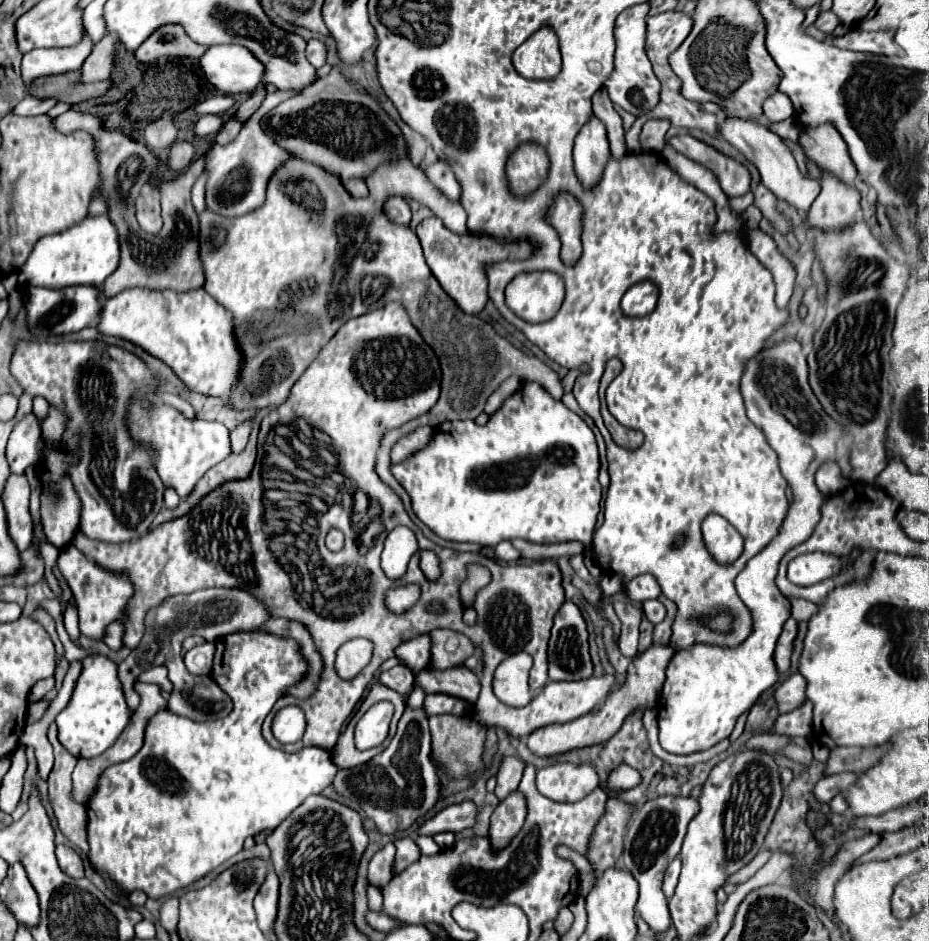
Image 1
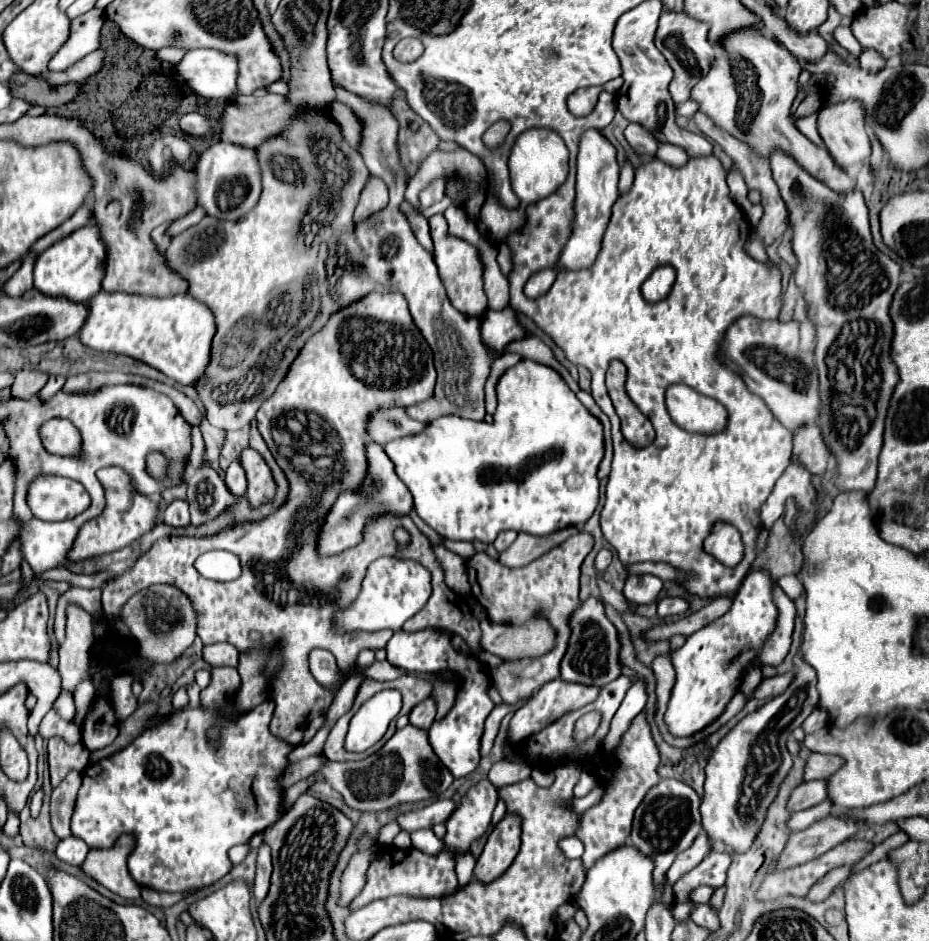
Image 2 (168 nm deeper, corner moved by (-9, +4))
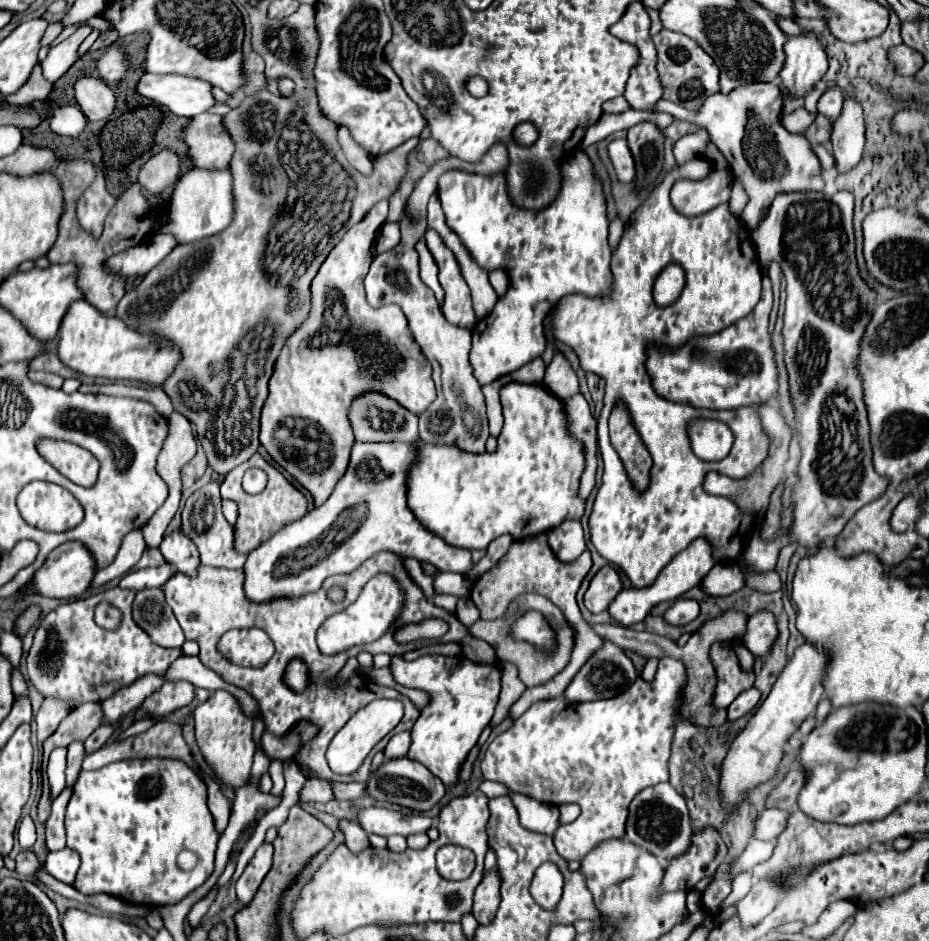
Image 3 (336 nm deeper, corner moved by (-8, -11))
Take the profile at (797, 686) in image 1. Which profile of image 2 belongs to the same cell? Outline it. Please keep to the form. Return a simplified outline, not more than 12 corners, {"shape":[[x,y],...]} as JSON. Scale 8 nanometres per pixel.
{"shape":[[789,675],[761,679],[753,699],[779,695],[793,679]]}

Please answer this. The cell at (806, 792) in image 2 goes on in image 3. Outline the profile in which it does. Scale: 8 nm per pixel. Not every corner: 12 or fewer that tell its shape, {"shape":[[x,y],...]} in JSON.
{"shape":[[768,808],[754,838],[772,840],[784,832],[788,810]]}

